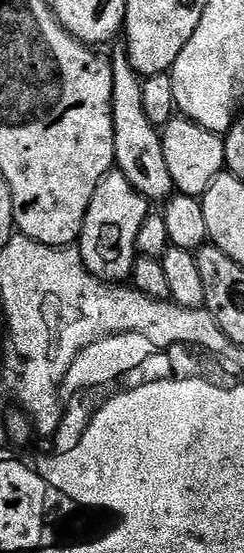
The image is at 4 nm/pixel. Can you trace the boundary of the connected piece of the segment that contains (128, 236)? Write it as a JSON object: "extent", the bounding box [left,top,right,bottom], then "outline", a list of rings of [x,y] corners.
{"extent":[78,169,149,284],"outline":[[[112,169],[100,181],[94,192],[94,200],[90,200],[90,208],[86,212],[78,243],[84,266],[95,278],[117,284],[131,279],[132,269],[138,257],[138,228],[142,228],[149,212],[148,199],[137,192],[134,184],[130,184],[130,180],[126,180],[126,176],[122,176],[120,170]]]}

